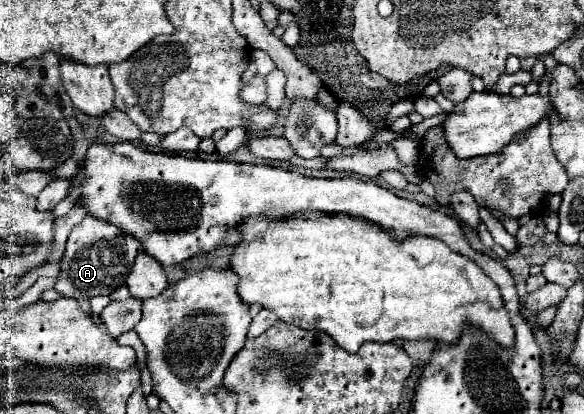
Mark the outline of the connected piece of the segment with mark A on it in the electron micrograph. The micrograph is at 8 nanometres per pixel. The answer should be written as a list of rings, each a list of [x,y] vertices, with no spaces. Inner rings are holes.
[[[86,216],[70,232],[64,258],[60,262],[60,276],[56,290],[68,298],[94,298],[102,294],[110,294],[118,286],[126,282],[126,276],[130,274],[130,268],[134,264],[134,258],[138,252],[142,252],[142,242],[134,240],[134,236],[124,234],[118,226],[98,220],[94,216]],[[104,240],[104,246],[102,246]]]

